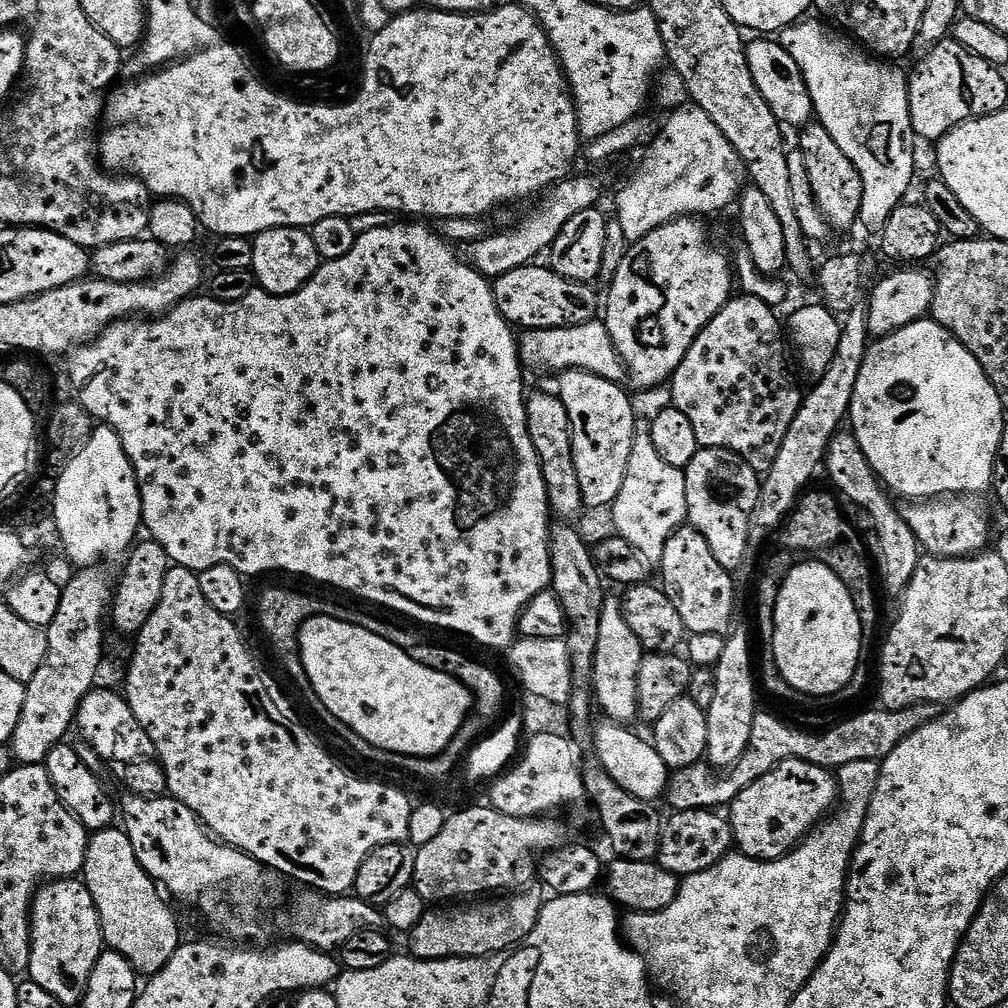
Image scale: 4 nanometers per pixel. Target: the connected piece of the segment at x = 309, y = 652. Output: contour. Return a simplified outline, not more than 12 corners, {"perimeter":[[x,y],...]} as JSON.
{"perimeter":[[300,628],[323,706],[393,757],[437,756],[472,691],[384,634]]}

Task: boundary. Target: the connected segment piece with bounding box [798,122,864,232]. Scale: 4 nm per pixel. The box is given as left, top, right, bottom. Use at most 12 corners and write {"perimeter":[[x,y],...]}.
{"perimeter":[[823,124],[798,151],[833,231],[859,221],[862,178]]}

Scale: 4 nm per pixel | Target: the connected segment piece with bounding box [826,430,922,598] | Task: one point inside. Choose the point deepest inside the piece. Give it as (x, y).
(850, 471)

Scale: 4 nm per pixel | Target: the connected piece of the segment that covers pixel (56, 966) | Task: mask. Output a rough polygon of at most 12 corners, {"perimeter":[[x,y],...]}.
{"perimeter":[[83,879],[32,904],[27,975],[79,1005],[106,951]]}

